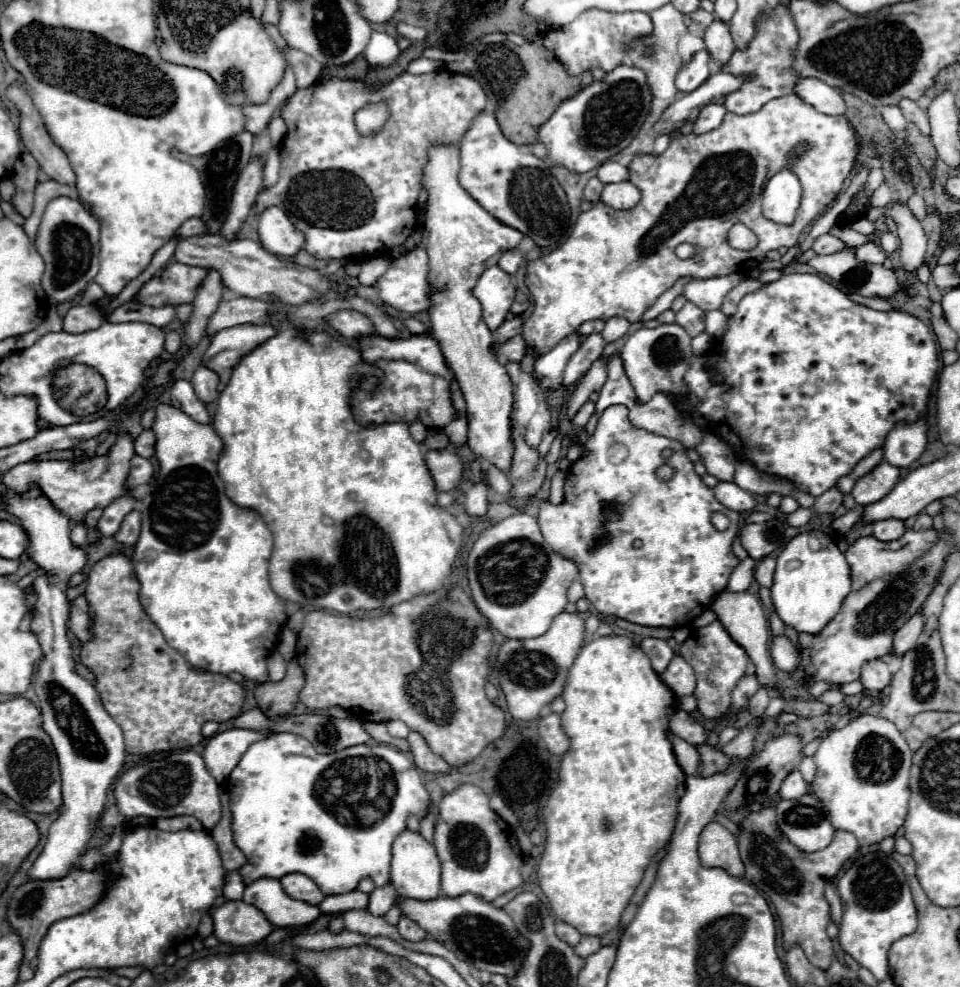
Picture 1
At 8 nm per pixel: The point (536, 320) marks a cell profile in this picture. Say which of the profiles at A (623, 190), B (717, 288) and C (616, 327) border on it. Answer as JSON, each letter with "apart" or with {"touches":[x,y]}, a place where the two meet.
{"A":{"touches":[636,204]},"B":{"touches":[717,275]},"C":{"touches":[620,317]}}

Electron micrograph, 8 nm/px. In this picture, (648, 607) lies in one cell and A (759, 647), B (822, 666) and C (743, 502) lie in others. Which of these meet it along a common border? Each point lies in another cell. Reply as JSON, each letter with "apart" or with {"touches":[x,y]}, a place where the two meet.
{"A":{"touches":[715,598]},"B":"apart","C":{"touches":[725,505]}}

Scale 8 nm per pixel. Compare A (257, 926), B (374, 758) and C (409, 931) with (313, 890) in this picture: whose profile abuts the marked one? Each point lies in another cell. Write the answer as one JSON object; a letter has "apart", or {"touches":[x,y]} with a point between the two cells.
{"A":"apart","B":{"touches":[308,877]},"C":"apart"}

